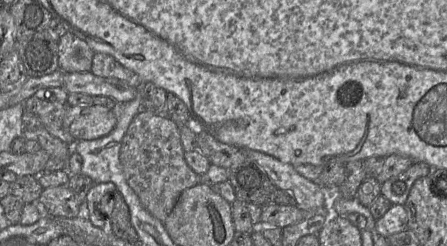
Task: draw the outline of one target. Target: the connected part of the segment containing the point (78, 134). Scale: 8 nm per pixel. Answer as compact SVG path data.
M68 106L64 116L64 127L76 141L94 140L108 135L117 122L113 110L104 106Z

